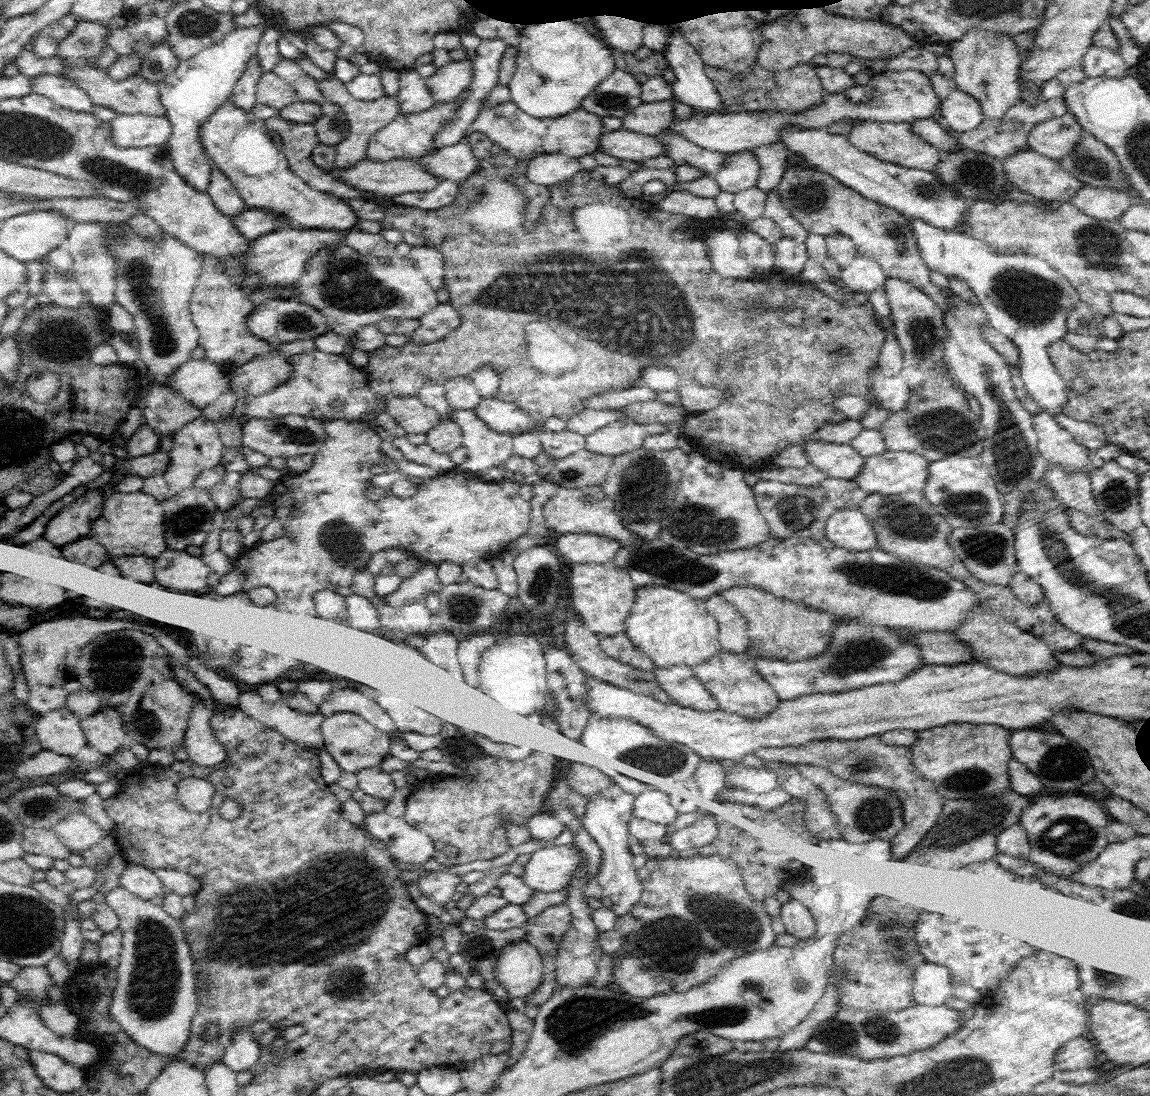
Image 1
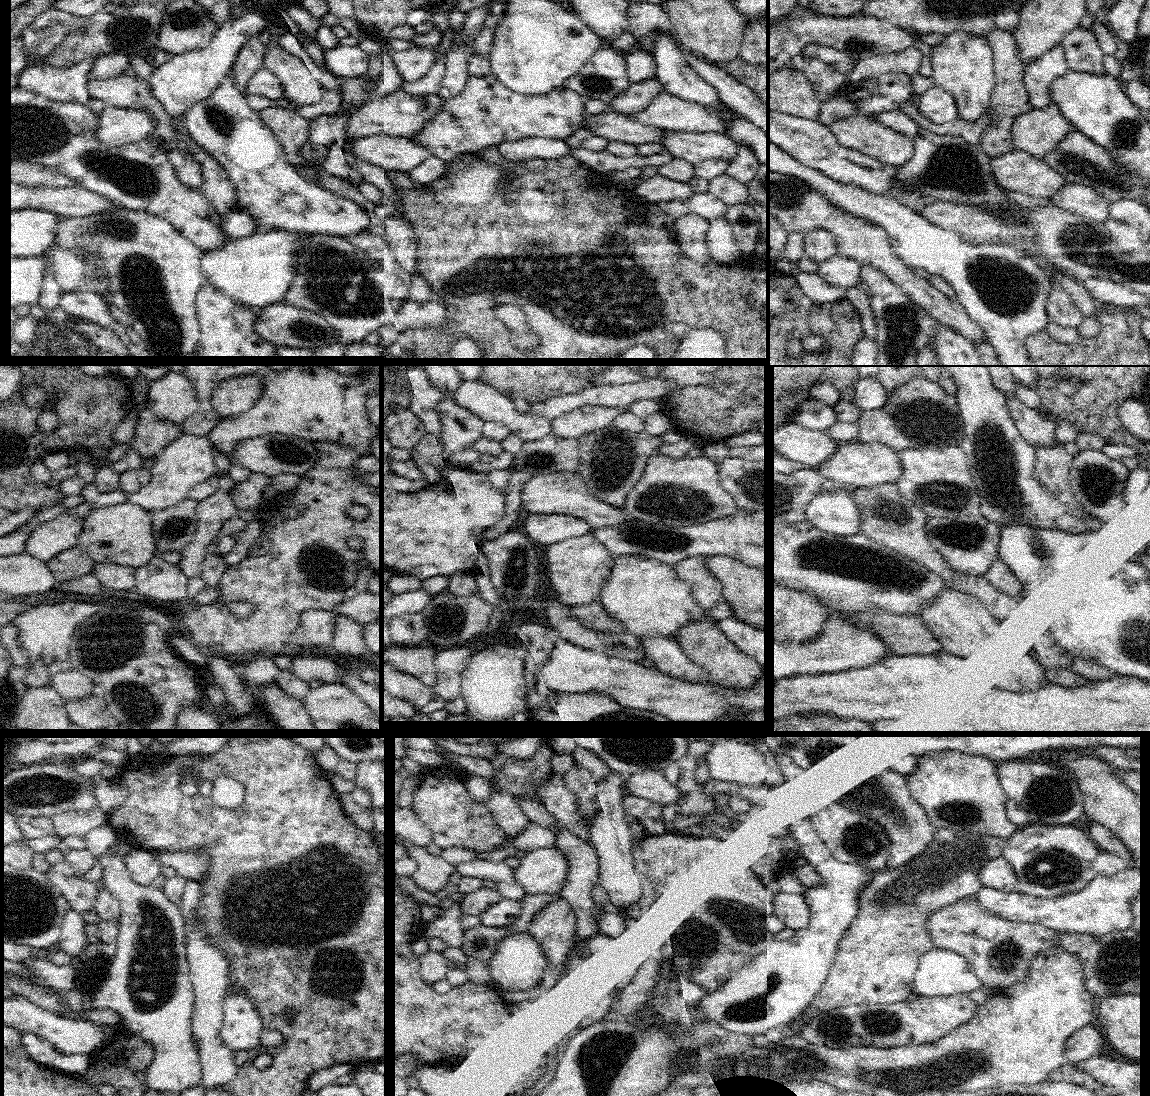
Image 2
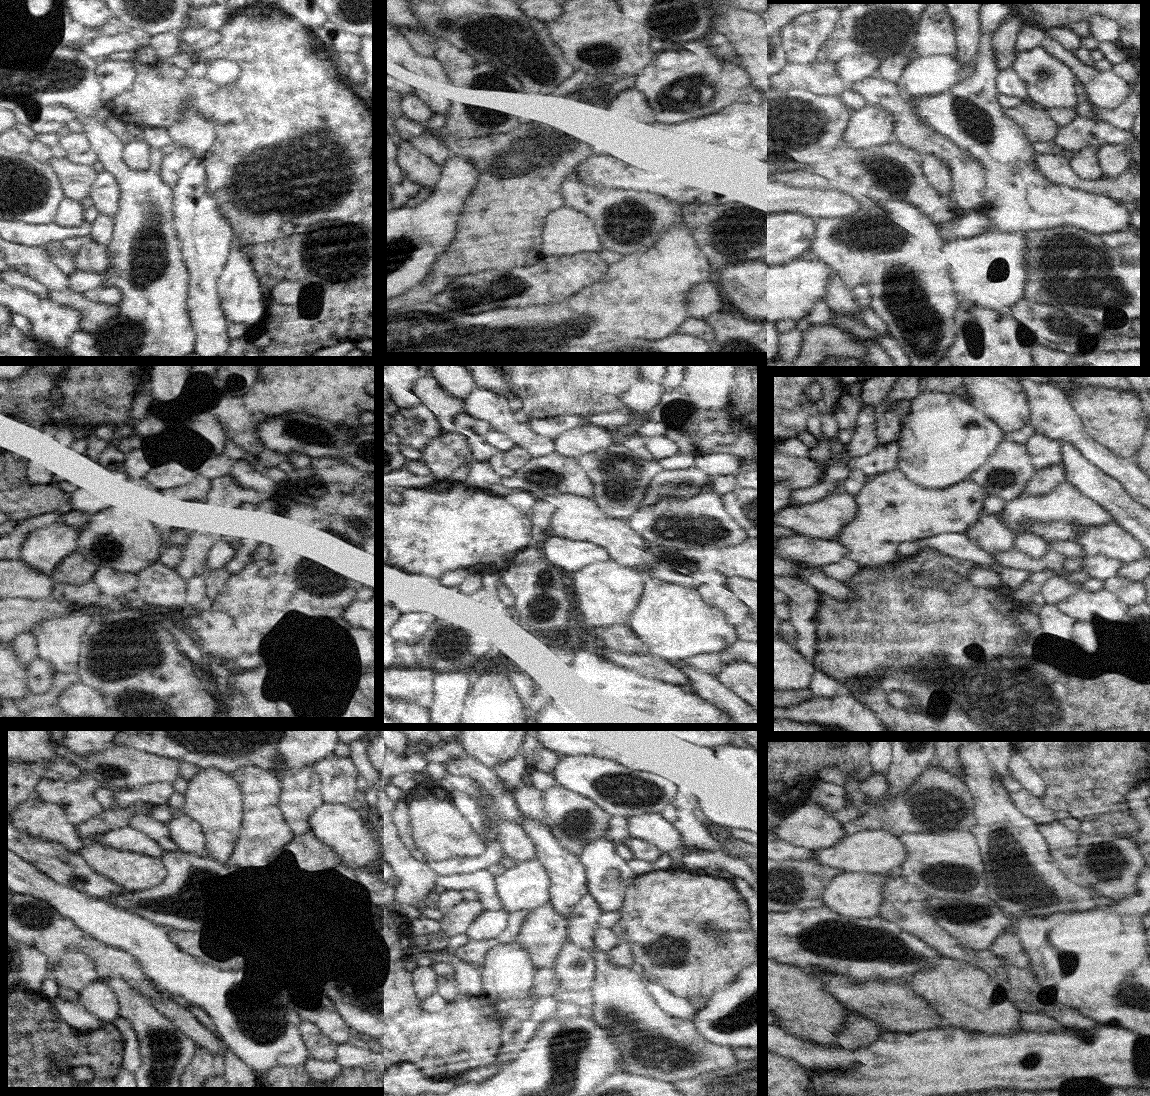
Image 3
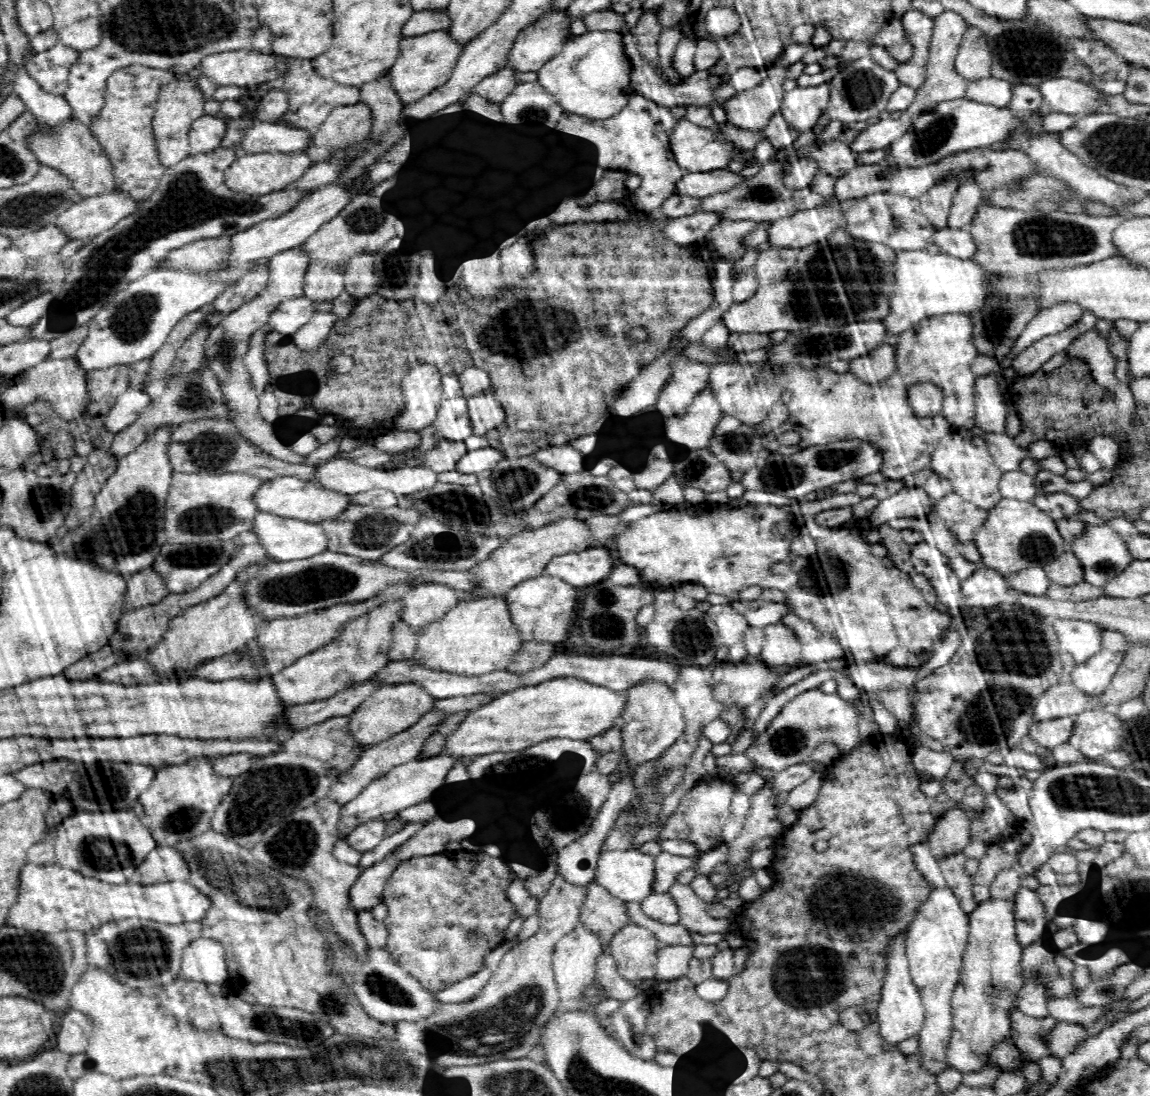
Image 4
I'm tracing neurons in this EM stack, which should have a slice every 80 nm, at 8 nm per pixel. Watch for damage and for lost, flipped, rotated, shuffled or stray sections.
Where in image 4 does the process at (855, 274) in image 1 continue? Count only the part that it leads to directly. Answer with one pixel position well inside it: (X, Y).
(290, 314)

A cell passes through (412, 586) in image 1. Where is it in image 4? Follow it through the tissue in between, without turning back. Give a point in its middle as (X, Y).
(730, 627)

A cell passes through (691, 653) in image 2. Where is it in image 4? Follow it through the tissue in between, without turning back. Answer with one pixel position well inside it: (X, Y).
(394, 708)

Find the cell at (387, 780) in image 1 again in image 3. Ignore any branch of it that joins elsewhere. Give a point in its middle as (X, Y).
(417, 882)

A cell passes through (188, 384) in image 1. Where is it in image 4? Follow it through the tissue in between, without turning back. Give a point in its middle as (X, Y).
(989, 405)

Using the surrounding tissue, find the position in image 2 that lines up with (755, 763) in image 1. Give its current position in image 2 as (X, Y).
(747, 746)

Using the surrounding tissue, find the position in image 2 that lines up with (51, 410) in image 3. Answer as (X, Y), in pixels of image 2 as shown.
(43, 435)

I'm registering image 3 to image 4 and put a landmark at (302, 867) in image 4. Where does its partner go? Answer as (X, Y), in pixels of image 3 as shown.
(472, 134)

